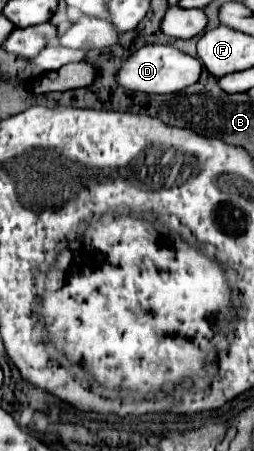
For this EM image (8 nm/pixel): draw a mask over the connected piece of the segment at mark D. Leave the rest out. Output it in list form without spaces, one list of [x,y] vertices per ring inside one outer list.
[[[143,46],[133,52],[127,60],[121,62],[117,70],[117,82],[133,92],[149,92],[149,94],[171,94],[179,92],[199,80],[201,62],[189,54],[179,52],[173,46]]]

